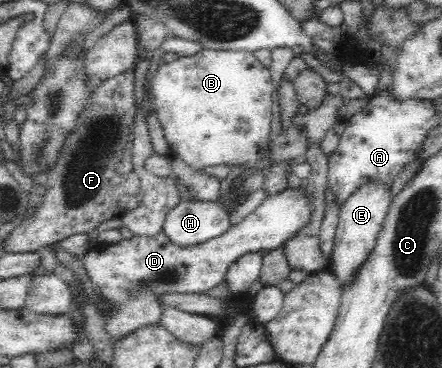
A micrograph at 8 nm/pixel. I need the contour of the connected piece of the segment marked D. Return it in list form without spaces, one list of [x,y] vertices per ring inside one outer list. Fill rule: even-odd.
[[[304,184],[284,187],[239,224],[230,227],[224,234],[196,246],[174,246],[163,232],[156,236],[134,236],[114,244],[99,242],[83,254],[83,263],[88,277],[102,297],[110,312],[102,312],[107,318],[107,331],[114,343],[131,330],[158,323],[162,304],[157,298],[162,293],[198,294],[226,280],[228,268],[247,252],[274,250],[283,247],[288,239],[302,232],[312,218],[313,198]]]

